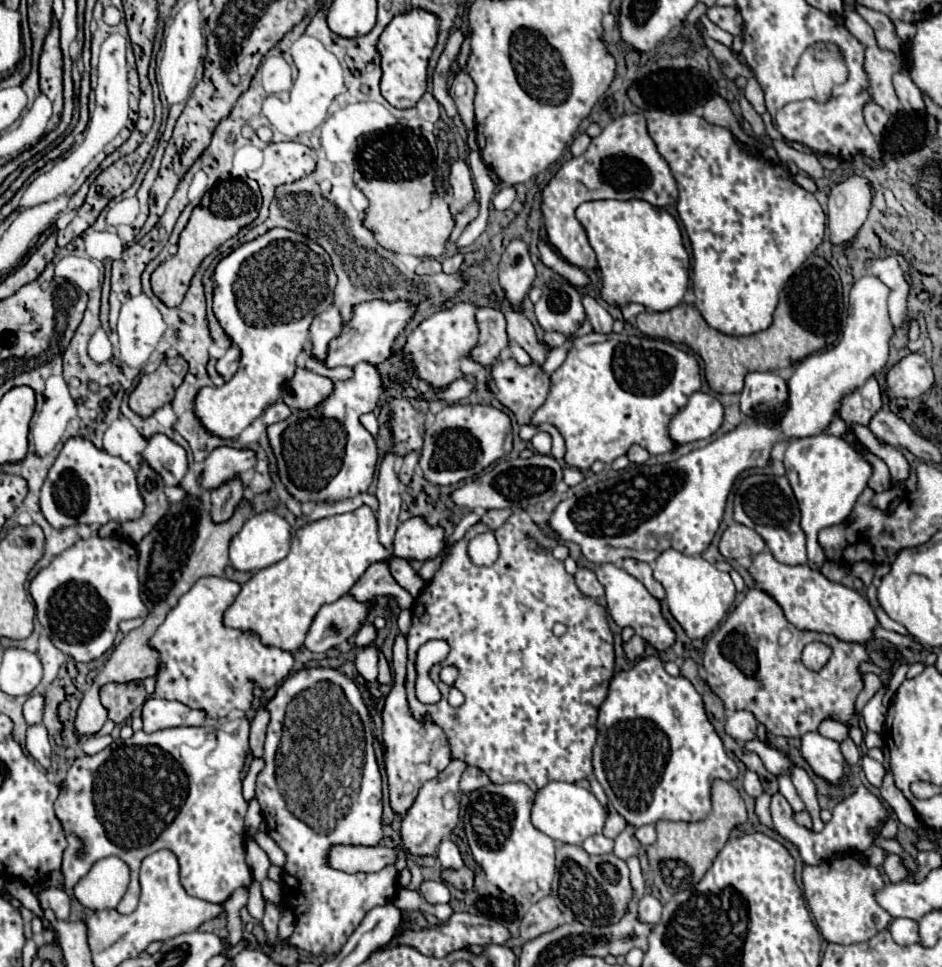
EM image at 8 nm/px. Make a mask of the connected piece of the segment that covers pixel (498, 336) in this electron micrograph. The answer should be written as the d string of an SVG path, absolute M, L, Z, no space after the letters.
M479 307L475 319L479 327L479 341L469 355L483 367L491 367L493 361L499 357L501 349L509 345L505 331L505 315L493 307Z

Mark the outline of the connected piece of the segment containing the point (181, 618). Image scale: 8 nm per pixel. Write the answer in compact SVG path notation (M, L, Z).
M201 577L179 599L177 607L169 611L165 623L151 637L151 645L159 651L161 661L165 663L165 669L157 673L157 687L155 687L157 697L181 701L193 709L203 709L207 711L209 717L217 719L225 717L231 709L247 711L253 703L253 687L269 689L289 675L293 667L293 655L289 651L261 645L255 633L241 633L239 629L229 629L223 625L223 613L233 603L233 597L237 597L239 591L241 585L227 577Z

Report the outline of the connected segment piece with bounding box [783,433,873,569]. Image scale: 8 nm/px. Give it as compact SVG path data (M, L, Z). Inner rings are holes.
M829 433L791 441L783 463L787 469L787 479L793 487L793 493L801 509L801 527L807 535L807 565L811 569L821 569L821 565L825 563L825 553L817 541L817 533L825 527L839 525L847 519L857 497L867 487L873 467L863 457L857 445L851 445L843 437L835 437Z

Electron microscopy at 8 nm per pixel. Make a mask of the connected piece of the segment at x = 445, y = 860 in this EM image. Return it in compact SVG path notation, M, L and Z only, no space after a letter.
M443 839L437 849L437 859L443 869L461 869L463 859L457 845L451 839Z

